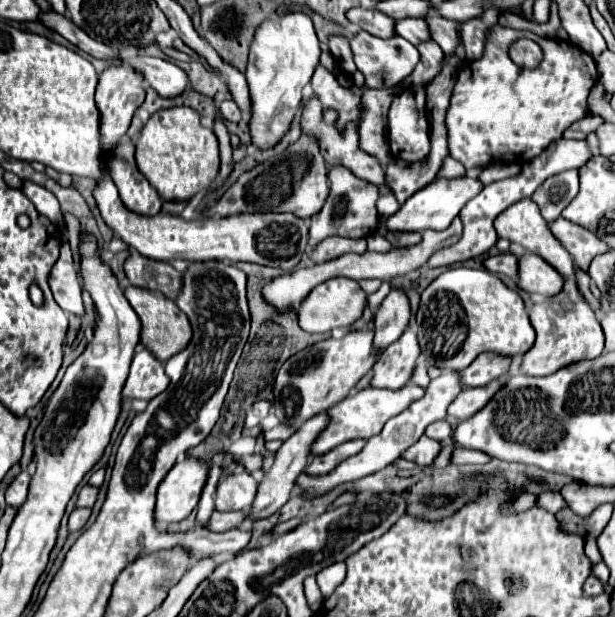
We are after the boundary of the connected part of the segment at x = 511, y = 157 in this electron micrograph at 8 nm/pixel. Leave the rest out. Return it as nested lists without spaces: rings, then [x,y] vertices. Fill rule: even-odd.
[[[496,25],[490,31],[484,57],[478,61],[466,61],[458,73],[456,87],[450,99],[450,109],[446,115],[448,147],[452,149],[452,157],[464,163],[464,167],[468,169],[484,167],[496,161],[508,161],[508,163],[518,161],[520,165],[524,165],[526,161],[540,155],[540,151],[544,151],[550,143],[558,141],[572,123],[588,115],[588,93],[596,81],[598,81],[598,71],[594,59],[580,47],[572,45],[570,41],[546,39],[530,31],[516,31]],[[520,37],[534,39],[542,47],[544,59],[536,69],[518,67],[508,57],[508,47]]]

